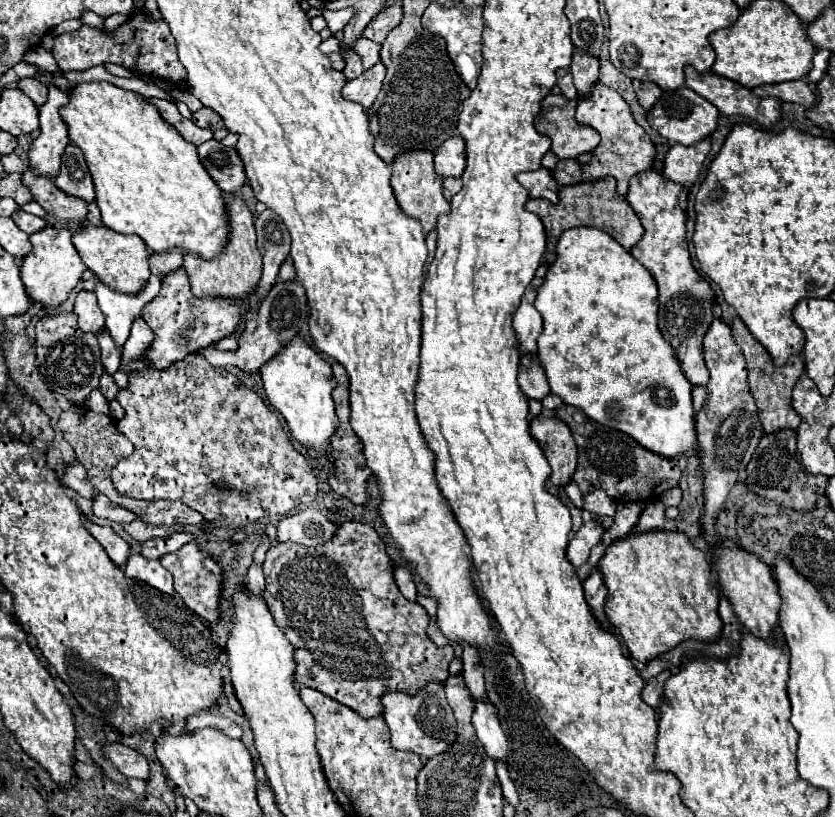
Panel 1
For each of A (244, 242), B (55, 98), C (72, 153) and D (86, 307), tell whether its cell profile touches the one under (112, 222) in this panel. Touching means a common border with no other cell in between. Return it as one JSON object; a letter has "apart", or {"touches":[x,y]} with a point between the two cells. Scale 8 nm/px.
{"A":{"touches":[227,242]},"B":{"touches":[63,118]},"C":{"touches":[87,167]},"D":"apart"}

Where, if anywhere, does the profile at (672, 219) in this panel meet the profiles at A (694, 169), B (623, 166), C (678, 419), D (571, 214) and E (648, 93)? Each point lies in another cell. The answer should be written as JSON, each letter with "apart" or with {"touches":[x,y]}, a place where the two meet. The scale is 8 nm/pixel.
{"A":{"touches":[670,180]},"B":{"touches":[632,177]},"C":{"touches":[658,318]},"D":{"touches":[639,221]},"E":"apart"}

